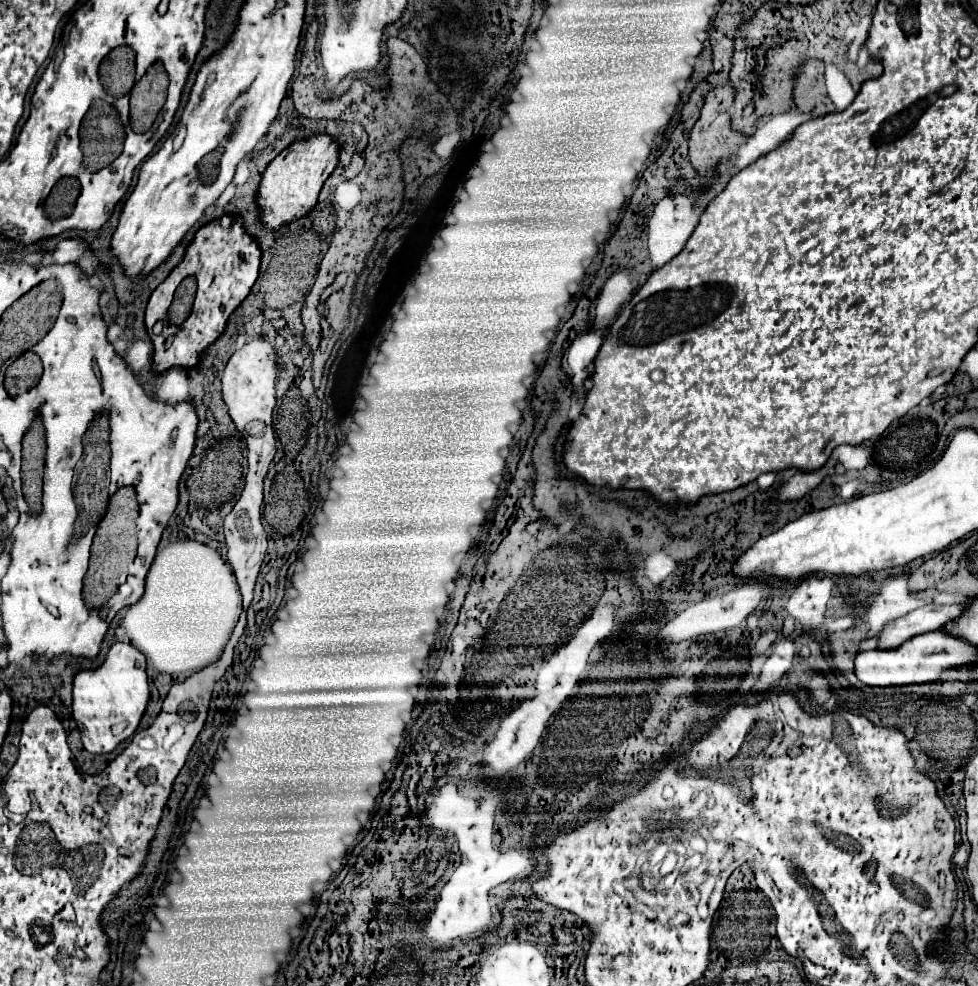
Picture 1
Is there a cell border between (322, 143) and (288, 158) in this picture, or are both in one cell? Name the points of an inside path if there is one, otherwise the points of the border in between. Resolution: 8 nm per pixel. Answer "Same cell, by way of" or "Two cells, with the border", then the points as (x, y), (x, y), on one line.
Same cell, by way of (308, 155)

